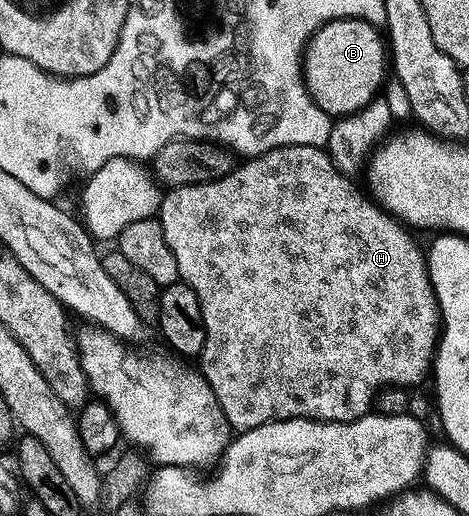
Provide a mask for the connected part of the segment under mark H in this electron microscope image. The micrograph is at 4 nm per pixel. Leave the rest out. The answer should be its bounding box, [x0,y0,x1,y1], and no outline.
[157,145,441,433]

